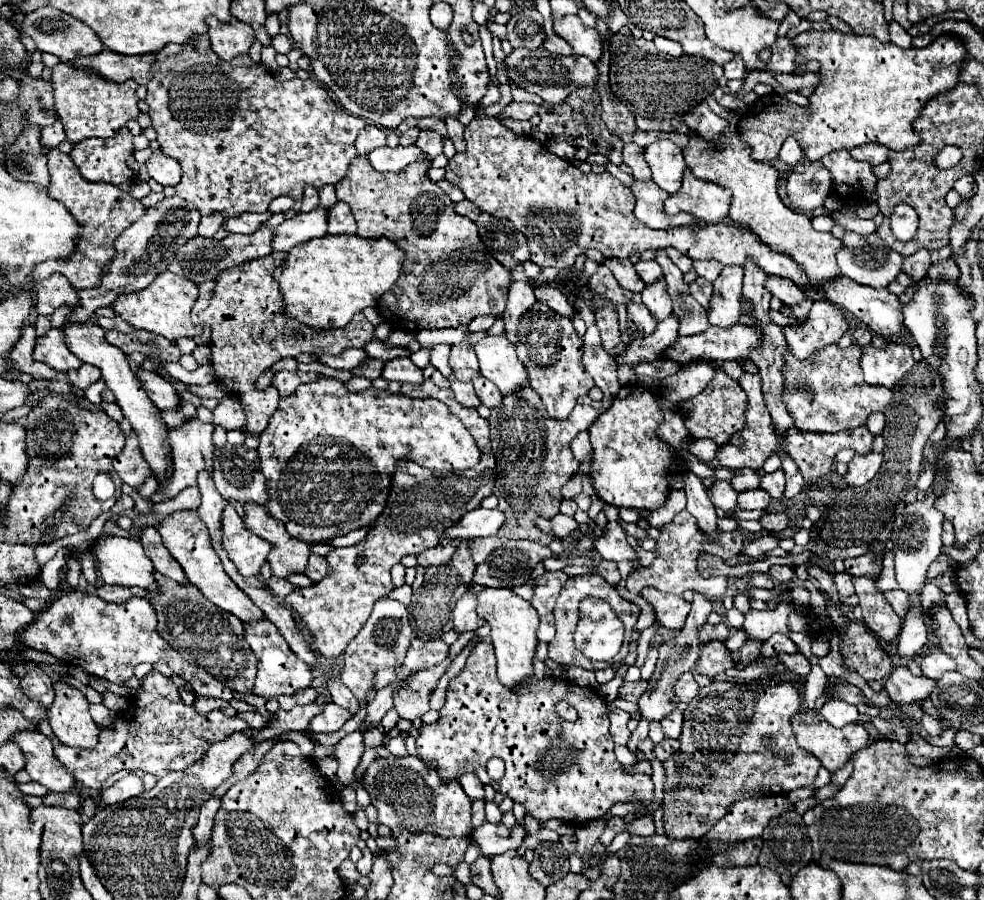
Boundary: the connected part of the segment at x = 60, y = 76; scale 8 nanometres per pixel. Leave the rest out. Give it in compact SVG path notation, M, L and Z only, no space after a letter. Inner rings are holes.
M57 63L53 67L51 81L55 85L55 109L59 119L63 121L65 137L69 143L79 143L89 137L113 137L127 121L137 119L141 113L137 107L137 83L135 81L125 81L121 85L103 81L95 71L85 71L85 69L75 69L65 63Z

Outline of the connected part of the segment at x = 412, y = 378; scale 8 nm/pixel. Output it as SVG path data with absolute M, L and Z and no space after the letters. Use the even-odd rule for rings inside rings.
M397 357L387 361L381 377L387 381L399 381L399 383L411 383L411 385L423 383L421 369L409 357Z

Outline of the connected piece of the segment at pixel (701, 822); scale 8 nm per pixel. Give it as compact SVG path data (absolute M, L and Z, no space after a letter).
M783 681L783 683L777 683L777 685L739 685L739 683L711 683L709 687L701 687L699 695L695 697L695 701L691 701L687 705L687 711L685 711L685 723L683 723L683 733L681 733L681 747L679 751L669 757L667 761L663 761L663 767L665 767L665 775L667 775L667 781L665 781L665 799L663 799L663 823L665 823L665 831L671 839L699 839L701 835L705 835L711 825L715 821L719 821L725 813L727 813L727 807L733 803L733 801L741 801L741 799L749 799L749 797L755 797L755 799L761 799L761 797L769 797L769 795L785 795L793 789L799 789L799 787L805 787L805 785L813 785L813 779L817 777L817 771L819 771L819 761L807 753L805 749L801 749L795 741L795 735L793 735L793 729L791 729L791 717L797 715L803 707L803 697L801 697L801 691L789 683L789 681Z

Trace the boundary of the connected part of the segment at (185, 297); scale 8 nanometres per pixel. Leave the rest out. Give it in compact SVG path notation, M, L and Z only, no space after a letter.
M163 271L147 289L120 295L113 303L113 309L135 329L145 329L163 335L169 341L175 341L181 337L197 337L201 333L201 327L191 323L191 307L195 301L197 301L197 285L193 285L189 279Z

